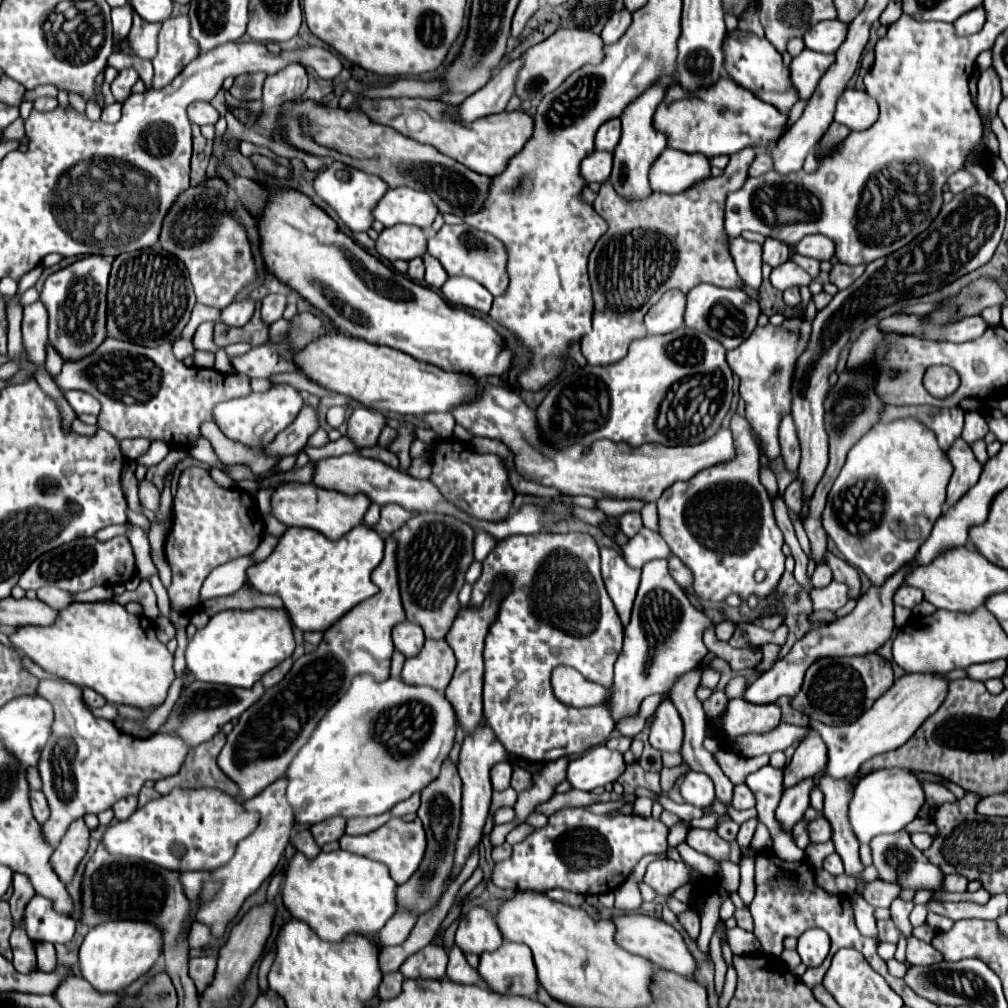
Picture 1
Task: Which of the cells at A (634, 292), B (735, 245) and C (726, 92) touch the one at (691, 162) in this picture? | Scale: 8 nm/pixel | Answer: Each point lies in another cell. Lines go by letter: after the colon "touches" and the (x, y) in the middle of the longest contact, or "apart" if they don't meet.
A: touches (681, 190)
B: apart
C: touches (688, 152)

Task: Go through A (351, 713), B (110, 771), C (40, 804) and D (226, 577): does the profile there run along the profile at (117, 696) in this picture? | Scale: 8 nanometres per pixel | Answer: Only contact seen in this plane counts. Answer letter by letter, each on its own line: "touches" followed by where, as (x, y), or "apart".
A: apart
B: touches (70, 682)
C: apart
D: apart

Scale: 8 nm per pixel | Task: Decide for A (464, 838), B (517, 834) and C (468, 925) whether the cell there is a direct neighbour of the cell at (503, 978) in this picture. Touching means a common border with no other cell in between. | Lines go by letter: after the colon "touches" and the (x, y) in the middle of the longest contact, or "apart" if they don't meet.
A: apart
B: apart
C: touches (492, 950)

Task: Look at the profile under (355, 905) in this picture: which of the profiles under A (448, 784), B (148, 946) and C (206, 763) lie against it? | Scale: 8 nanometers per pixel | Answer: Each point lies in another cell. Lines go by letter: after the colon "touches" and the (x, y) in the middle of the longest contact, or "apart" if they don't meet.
A: touches (396, 896)
B: apart
C: apart

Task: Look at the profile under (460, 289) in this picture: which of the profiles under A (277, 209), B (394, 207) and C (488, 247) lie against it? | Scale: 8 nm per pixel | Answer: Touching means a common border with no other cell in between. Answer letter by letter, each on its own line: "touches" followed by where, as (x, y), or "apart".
A: touches (451, 304)
B: apart
C: touches (474, 280)

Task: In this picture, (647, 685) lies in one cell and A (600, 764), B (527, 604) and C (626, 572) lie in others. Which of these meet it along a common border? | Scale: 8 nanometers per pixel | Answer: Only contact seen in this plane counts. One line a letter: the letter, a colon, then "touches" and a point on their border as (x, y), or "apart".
A: apart
B: touches (588, 680)
C: touches (634, 597)

